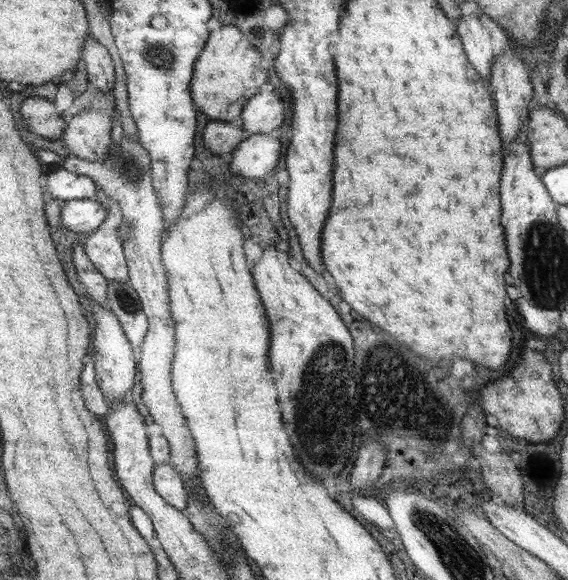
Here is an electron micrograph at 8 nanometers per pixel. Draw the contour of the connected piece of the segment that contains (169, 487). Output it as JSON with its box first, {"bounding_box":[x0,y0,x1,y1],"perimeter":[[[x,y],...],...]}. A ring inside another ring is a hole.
{"bounding_box":[154,464,188,512],"perimeter":[[[156,464],[154,484],[158,493],[167,500],[169,504],[186,512],[188,507],[186,485],[181,474],[174,468],[173,464]]]}

